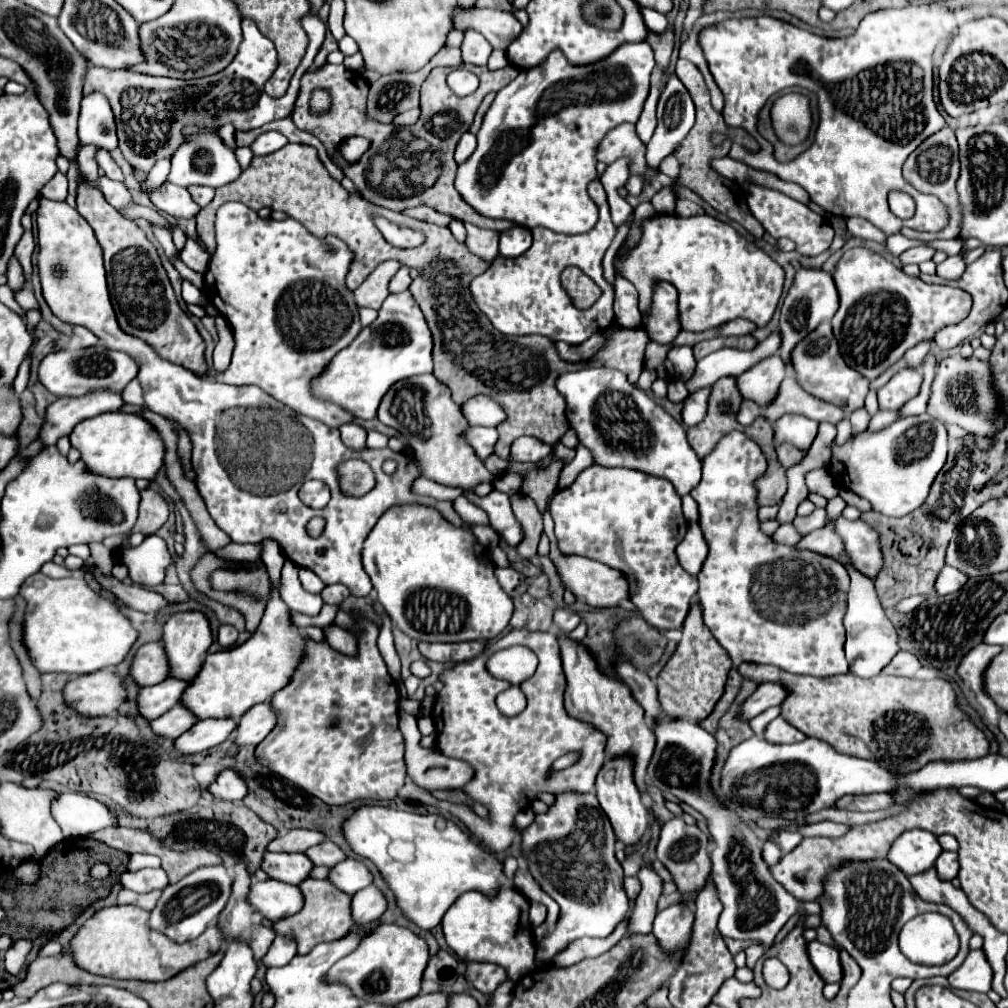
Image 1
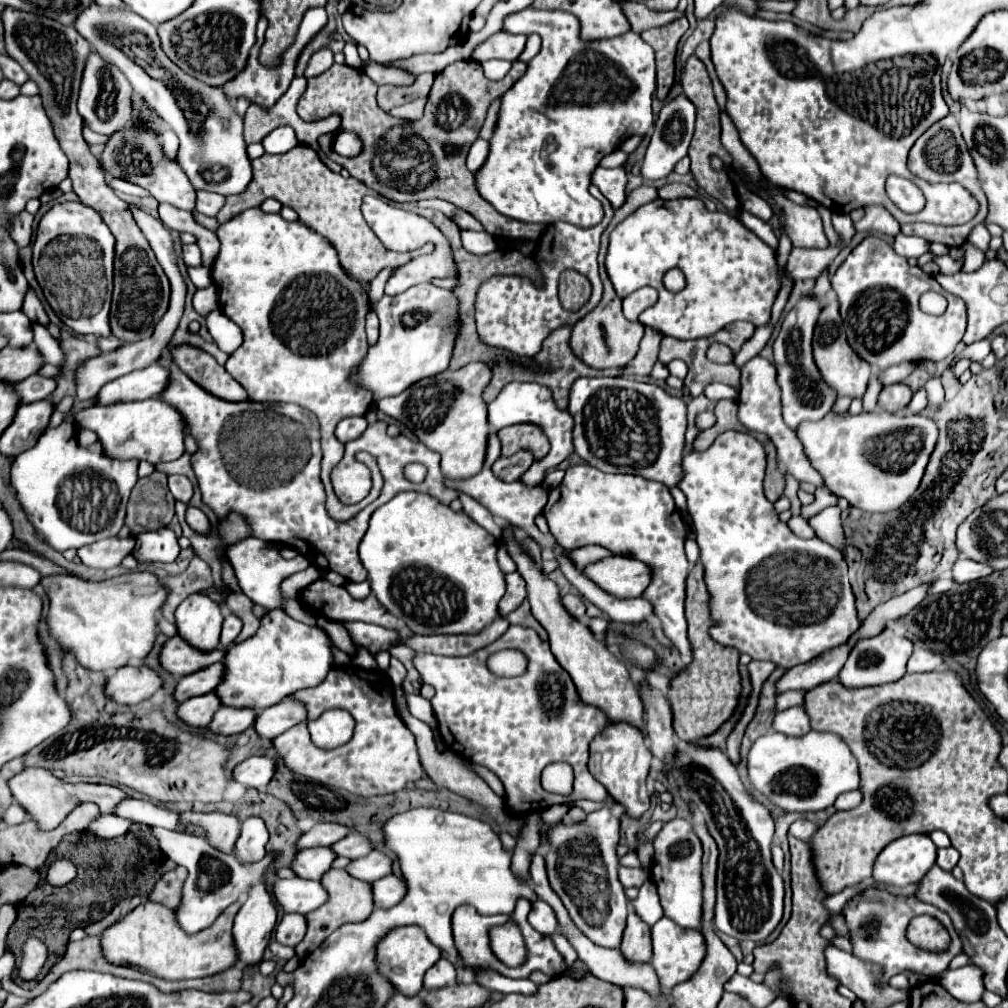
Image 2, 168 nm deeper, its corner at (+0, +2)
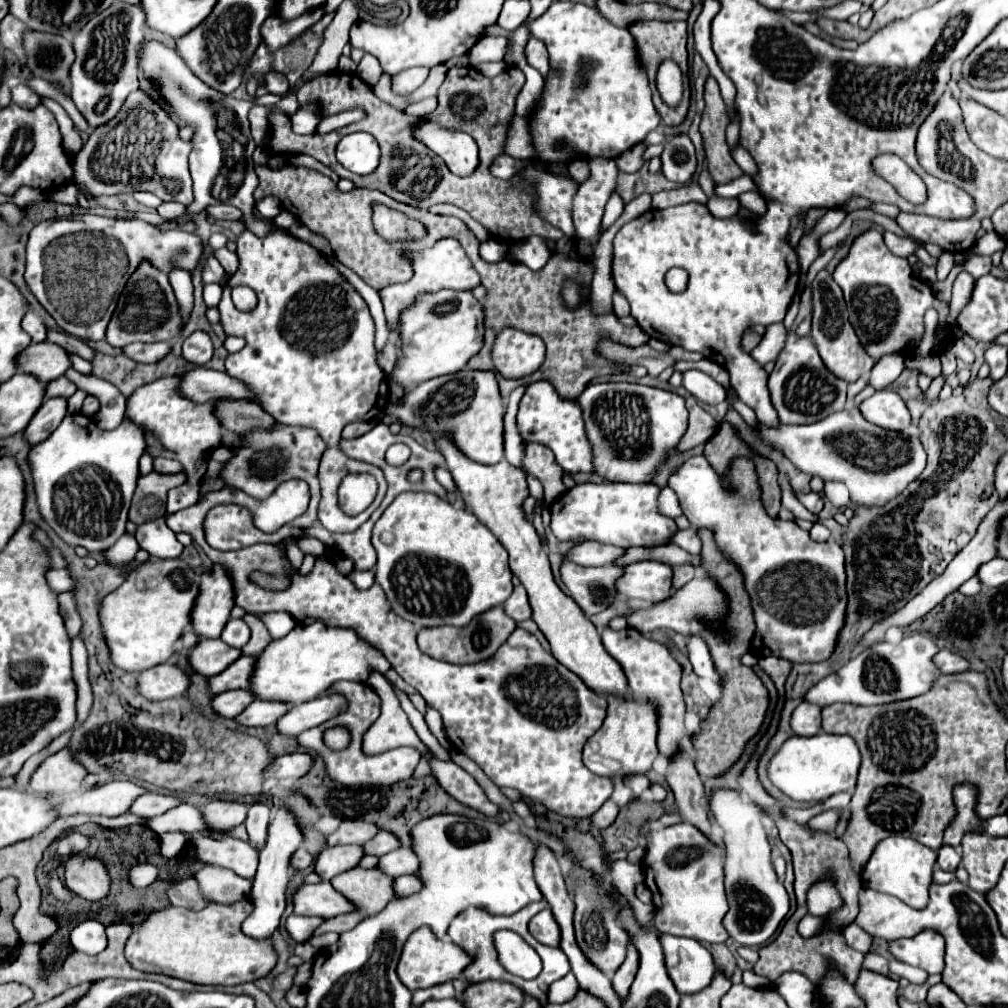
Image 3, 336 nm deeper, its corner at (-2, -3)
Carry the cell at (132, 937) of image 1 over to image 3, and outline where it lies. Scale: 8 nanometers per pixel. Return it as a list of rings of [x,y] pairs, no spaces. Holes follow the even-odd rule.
[[[243,898],[233,904],[209,904],[199,912],[177,906],[153,912],[129,938],[125,958],[137,970],[173,974],[193,984],[237,986],[255,982],[275,968],[277,952],[271,936],[255,940],[241,932],[241,924],[251,910],[253,902]]]

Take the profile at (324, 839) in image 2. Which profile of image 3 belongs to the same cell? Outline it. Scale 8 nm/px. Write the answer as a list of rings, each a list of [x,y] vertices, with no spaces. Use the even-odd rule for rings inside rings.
[[[347,820],[343,822],[327,840],[329,846],[339,846],[339,844],[365,844],[379,832],[377,824],[373,822],[363,822],[363,820]]]

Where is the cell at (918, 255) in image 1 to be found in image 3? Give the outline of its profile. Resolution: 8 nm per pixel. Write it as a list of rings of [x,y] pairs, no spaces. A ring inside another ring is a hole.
[[[883,232],[883,238],[885,238],[887,248],[889,248],[893,254],[903,256],[903,258],[907,258],[909,254],[913,254],[913,252],[915,252],[915,248],[919,248],[919,246],[917,246],[913,240],[901,238],[901,236],[893,234],[893,232]]]

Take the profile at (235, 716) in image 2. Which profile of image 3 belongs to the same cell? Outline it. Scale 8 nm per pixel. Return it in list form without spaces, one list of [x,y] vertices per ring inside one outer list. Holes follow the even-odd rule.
[[[255,700],[251,702],[243,714],[237,716],[239,724],[243,726],[269,726],[275,724],[281,716],[285,716],[289,706],[285,702],[273,702],[273,700]]]

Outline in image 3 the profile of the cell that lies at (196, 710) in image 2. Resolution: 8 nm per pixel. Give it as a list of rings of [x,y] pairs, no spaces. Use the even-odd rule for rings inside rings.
[[[229,690],[225,694],[217,694],[217,698],[213,698],[213,708],[217,714],[221,714],[223,718],[235,718],[239,716],[251,702],[255,700],[253,692],[247,690]]]

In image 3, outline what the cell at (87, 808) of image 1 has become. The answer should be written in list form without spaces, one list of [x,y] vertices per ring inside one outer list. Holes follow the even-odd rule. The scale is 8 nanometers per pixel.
[[[213,832],[185,834],[189,842],[195,844],[199,860],[233,870],[237,876],[253,880],[257,872],[257,850],[235,838],[225,838]]]

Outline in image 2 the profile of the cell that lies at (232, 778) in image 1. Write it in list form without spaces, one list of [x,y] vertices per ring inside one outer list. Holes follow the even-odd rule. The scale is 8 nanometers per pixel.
[[[249,757],[233,769],[233,779],[245,787],[263,791],[267,781],[271,781],[275,771],[275,761],[269,757]]]

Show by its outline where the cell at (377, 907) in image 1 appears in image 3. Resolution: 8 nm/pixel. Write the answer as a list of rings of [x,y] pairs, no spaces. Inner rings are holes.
[[[415,874],[413,876],[399,876],[395,880],[395,890],[397,890],[397,896],[405,898],[405,896],[411,896],[415,892],[419,892],[423,888],[423,880],[417,878]]]

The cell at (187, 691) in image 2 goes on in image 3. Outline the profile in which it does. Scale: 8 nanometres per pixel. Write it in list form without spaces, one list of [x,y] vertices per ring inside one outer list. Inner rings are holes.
[[[241,656],[225,672],[209,678],[211,692],[219,694],[219,692],[227,692],[227,690],[247,688],[251,684],[255,662],[257,662],[257,656]]]

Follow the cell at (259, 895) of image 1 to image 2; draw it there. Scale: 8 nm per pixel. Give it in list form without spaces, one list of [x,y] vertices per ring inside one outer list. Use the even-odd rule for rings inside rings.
[[[277,879],[273,885],[273,897],[285,913],[309,913],[325,903],[327,893],[319,881],[307,879]]]

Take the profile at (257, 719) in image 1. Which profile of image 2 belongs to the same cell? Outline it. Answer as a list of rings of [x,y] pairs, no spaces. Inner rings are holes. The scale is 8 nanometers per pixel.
[[[285,699],[281,703],[267,707],[267,709],[261,709],[255,717],[253,727],[259,737],[275,739],[283,731],[287,731],[293,725],[297,725],[299,721],[303,721],[303,717],[307,717],[307,715],[303,713],[303,707],[299,705],[299,701]]]

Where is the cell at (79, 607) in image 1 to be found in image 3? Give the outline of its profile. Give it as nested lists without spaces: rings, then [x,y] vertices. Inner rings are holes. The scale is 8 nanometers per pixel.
[[[179,558],[145,562],[137,570],[133,570],[127,576],[127,580],[103,600],[103,606],[99,612],[103,634],[113,654],[113,664],[129,672],[143,672],[147,668],[167,662],[175,654],[175,642],[181,638],[185,626],[191,624],[189,616],[195,606],[193,602],[197,600],[197,594],[199,594],[199,576],[193,572],[193,568],[187,562]]]

